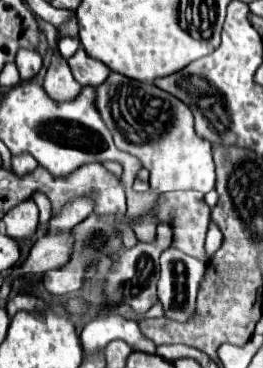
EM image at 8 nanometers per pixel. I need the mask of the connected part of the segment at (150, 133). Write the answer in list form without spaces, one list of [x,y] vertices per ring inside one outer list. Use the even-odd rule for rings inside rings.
[[[109,73],[105,83],[97,87],[97,111],[113,133],[117,149],[135,155],[149,171],[151,191],[145,195],[149,195],[151,201],[157,201],[165,191],[191,189],[207,193],[215,187],[211,145],[197,137],[193,115],[177,97],[157,89],[153,83],[141,83],[119,73]]]

